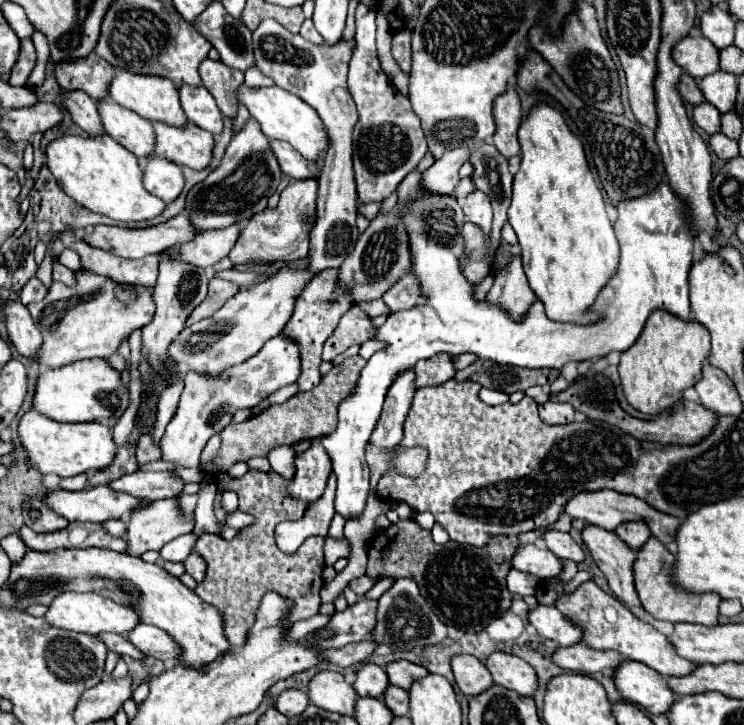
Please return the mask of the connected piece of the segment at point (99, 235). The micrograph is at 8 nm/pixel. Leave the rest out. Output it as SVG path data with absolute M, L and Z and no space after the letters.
M178 215L162 225L156 225L156 227L148 227L148 229L124 229L124 227L108 227L108 225L96 225L92 229L92 233L86 233L84 235L84 241L96 249L104 249L104 251L110 251L118 257L124 257L124 259L140 259L140 257L146 257L146 255L152 255L152 253L162 253L174 245L184 245L188 243L190 239L196 237L196 229L192 227L188 215Z

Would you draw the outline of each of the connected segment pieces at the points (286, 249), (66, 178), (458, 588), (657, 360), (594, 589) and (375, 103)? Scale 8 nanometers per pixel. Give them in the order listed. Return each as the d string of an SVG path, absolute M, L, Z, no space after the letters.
M316 179L290 181L290 185L280 193L280 201L274 209L268 207L248 221L248 225L244 227L236 241L236 247L232 247L228 255L232 263L234 265L272 263L272 261L288 263L304 259L308 253L308 233L316 221L316 191L318 191Z
M64 135L52 141L46 149L46 165L56 177L66 195L94 213L102 213L114 221L136 223L158 217L166 203L150 195L142 185L142 169L134 153L124 149L112 137L82 137Z
M400 519L394 527L390 527L390 531L378 533L376 539L370 543L366 575L374 577L374 579L410 577L418 583L424 599L428 601L430 607L436 609L434 613L438 615L438 619L444 625L456 627L456 629L462 629L462 631L482 631L490 621L498 619L510 607L512 597L506 589L506 575L512 569L510 559L514 557L514 551L518 547L520 545L512 543L512 539L498 535L486 547L462 545L462 551L460 551L460 543L448 541L446 545L436 545L434 539L432 539L432 533L428 529L422 529L414 519Z
M654 311L646 321L638 343L620 357L618 373L626 401L646 415L672 411L682 401L684 389L694 387L698 377L702 377L702 365L708 363L708 353L710 333L706 327L696 321L674 319L674 315L666 311Z
M594 581L582 583L572 595L562 595L556 601L556 607L584 631L584 643L590 645L592 649L614 649L620 655L624 655L630 661L640 661L664 677L682 677L690 675L694 671L696 663L690 663L682 659L676 651L674 645L670 643L668 637L664 637L660 631L656 631L650 623L644 623L636 615L630 613L616 597L610 597L604 593Z
M360 3L356 7L356 49L350 59L348 69L348 91L358 109L358 121L354 125L354 173L360 203L384 201L402 179L416 169L418 161L426 153L426 137L420 125L418 115L410 107L408 97L390 83L386 73L380 67L376 53L376 11Z

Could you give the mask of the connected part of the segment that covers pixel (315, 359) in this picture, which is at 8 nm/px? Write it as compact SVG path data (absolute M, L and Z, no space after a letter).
M326 269L310 283L308 287L302 291L302 295L296 299L296 311L292 315L292 319L288 321L286 329L284 329L284 335L292 337L298 345L300 345L300 351L302 351L302 375L300 379L296 381L300 385L302 391L308 391L308 389L314 389L318 383L320 383L320 371L318 371L318 365L320 365L320 357L322 357L322 345L324 341L334 333L340 317L350 309L350 297L348 295L342 295L338 301L330 303L328 297L334 293L338 281L337 269Z

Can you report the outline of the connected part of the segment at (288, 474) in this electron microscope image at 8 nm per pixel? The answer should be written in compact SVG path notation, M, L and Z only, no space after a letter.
M276 447L268 454L268 461L272 469L284 479L294 477L294 457L290 457L290 447Z

